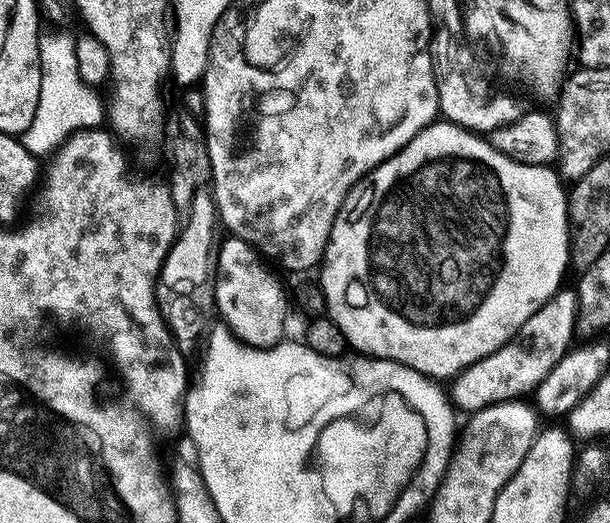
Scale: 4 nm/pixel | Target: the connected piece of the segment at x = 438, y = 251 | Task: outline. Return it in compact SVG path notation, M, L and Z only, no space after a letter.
M447 122L427 124L420 133L402 150L386 158L377 168L365 174L346 194L334 226L330 230L328 244L324 247L324 259L319 265L318 283L324 291L327 315L342 330L344 343L353 353L362 356L376 356L379 360L393 360L410 366L424 376L441 378L455 377L456 373L469 368L474 362L494 354L502 346L515 341L518 330L534 318L536 311L557 292L561 291L560 282L564 271L569 271L568 237L568 198L563 189L561 177L555 167L543 164L530 166L517 160L506 158L504 154L492 148L487 139L476 137L473 131L460 128Z

